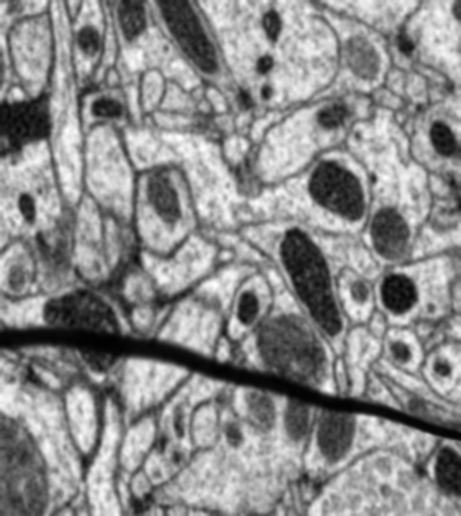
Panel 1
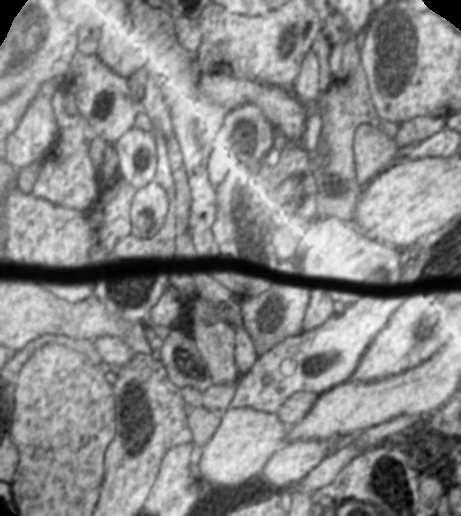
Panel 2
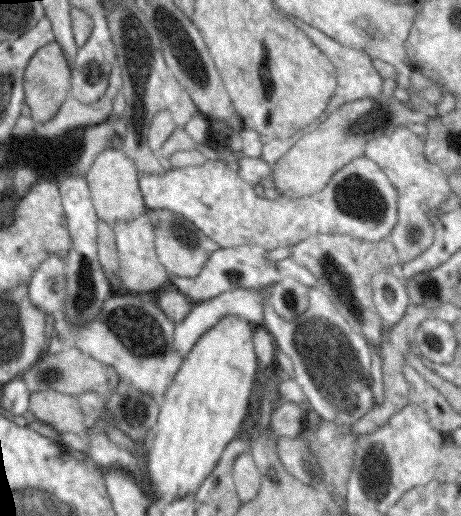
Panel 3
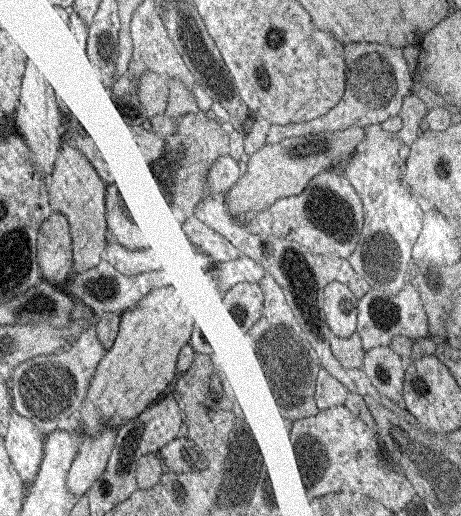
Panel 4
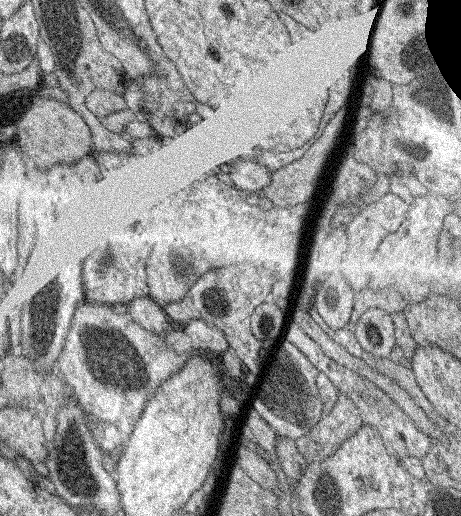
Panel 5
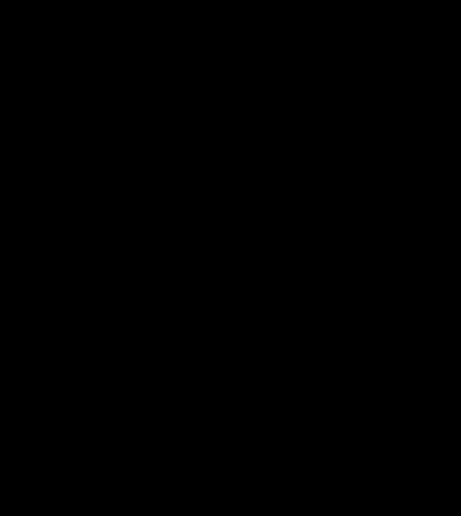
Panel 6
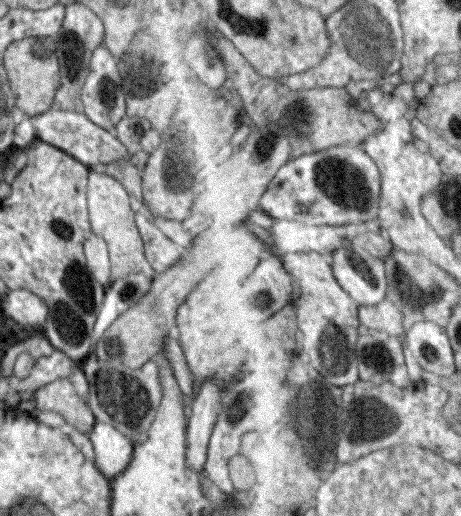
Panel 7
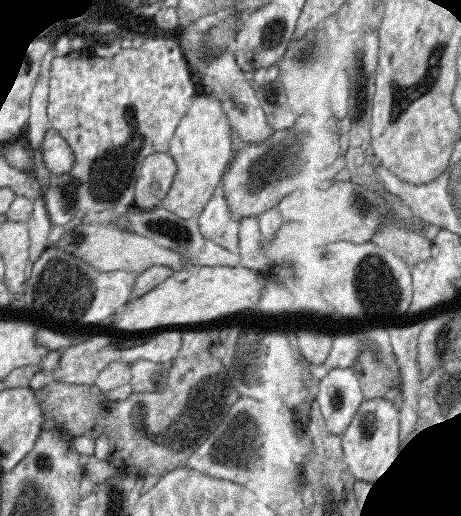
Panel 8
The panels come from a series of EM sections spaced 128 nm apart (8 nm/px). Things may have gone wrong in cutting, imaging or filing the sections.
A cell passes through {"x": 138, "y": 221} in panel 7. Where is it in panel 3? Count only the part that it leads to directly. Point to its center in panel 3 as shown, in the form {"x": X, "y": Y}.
{"x": 237, "y": 268}

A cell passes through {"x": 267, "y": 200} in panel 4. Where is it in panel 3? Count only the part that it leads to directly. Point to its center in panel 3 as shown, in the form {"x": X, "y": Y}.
{"x": 304, "y": 173}

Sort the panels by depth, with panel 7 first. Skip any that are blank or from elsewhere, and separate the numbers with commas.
7, 8, 4, 1, 3, 5, 2

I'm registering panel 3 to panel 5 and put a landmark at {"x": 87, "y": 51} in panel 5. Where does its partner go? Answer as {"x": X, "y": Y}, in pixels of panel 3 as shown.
{"x": 154, "y": 76}

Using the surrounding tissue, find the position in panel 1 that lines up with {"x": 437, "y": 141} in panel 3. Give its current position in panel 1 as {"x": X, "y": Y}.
{"x": 422, "y": 133}

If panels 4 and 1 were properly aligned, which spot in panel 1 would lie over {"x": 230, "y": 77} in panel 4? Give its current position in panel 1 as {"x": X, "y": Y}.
{"x": 228, "y": 62}

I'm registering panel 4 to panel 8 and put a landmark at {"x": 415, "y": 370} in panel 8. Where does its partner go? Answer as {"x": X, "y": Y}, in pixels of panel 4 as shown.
{"x": 425, "y": 309}

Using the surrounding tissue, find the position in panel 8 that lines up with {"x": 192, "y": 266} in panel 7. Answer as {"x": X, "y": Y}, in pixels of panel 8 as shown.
{"x": 229, "y": 252}

